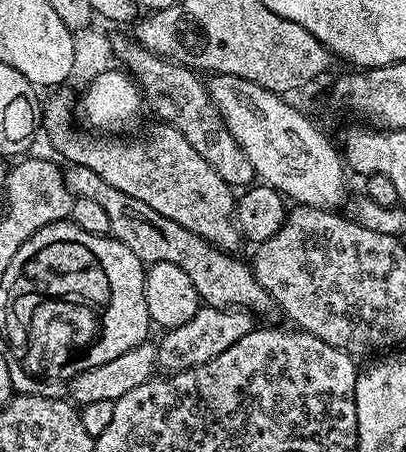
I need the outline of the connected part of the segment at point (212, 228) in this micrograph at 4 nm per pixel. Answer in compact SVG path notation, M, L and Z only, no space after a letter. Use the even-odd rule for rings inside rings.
M58 89L53 92L50 100L45 100L40 111L40 127L50 138L50 143L66 159L71 159L71 164L92 169L108 185L120 189L128 197L136 197L136 201L144 201L148 209L156 209L160 217L168 217L176 221L176 225L184 225L192 233L196 233L200 238L208 241L213 247L218 247L221 251L231 253L241 252L244 236L238 229L236 218L236 191L229 183L184 141L184 137L174 127L168 126L161 121L155 122L155 127L147 133L146 139L118 139L122 137L94 137L98 139L81 139L74 132L74 95L67 89Z

